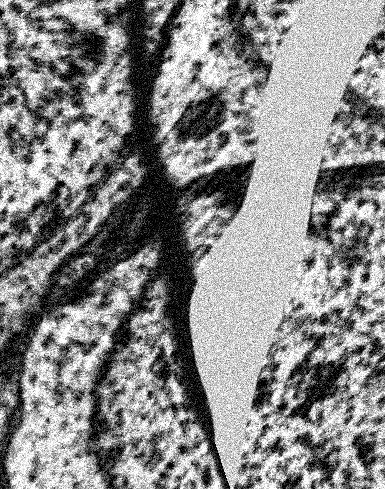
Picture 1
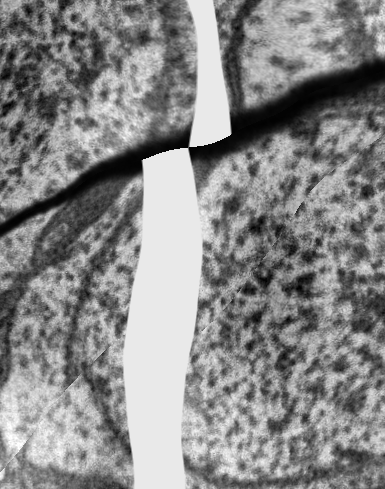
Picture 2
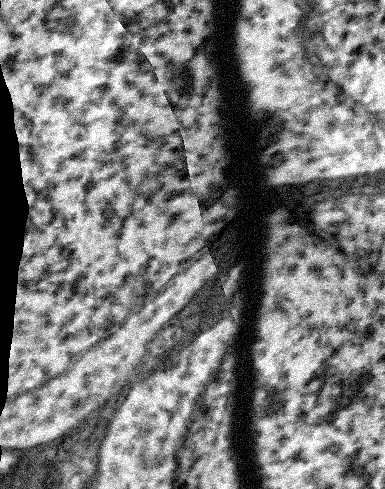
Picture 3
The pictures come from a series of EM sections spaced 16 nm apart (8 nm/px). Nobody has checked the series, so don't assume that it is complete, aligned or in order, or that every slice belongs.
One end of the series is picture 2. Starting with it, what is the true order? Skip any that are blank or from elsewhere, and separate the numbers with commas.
2, 1, 3

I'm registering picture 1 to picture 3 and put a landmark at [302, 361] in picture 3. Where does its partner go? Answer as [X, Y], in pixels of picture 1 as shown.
[290, 353]

